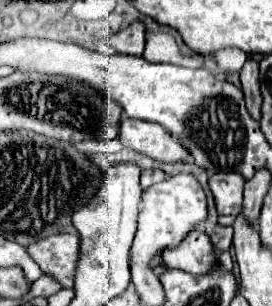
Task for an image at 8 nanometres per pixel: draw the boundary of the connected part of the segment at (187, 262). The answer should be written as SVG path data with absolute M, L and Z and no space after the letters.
M190 232L184 242L172 250L162 254L168 268L178 268L194 276L202 276L212 268L218 268L218 256L214 254L214 246L204 232Z

